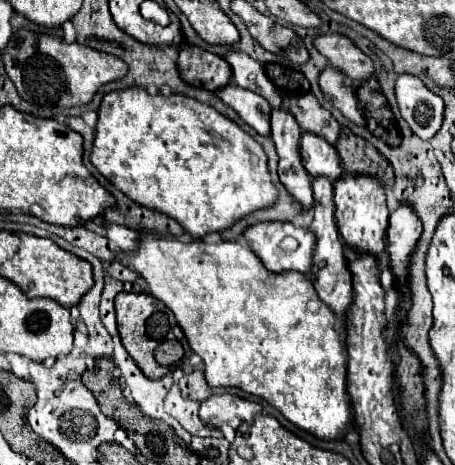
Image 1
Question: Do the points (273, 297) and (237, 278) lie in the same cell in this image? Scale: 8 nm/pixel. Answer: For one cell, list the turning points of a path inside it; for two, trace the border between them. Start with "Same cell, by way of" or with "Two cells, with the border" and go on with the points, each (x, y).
Same cell, by way of (255, 286)

